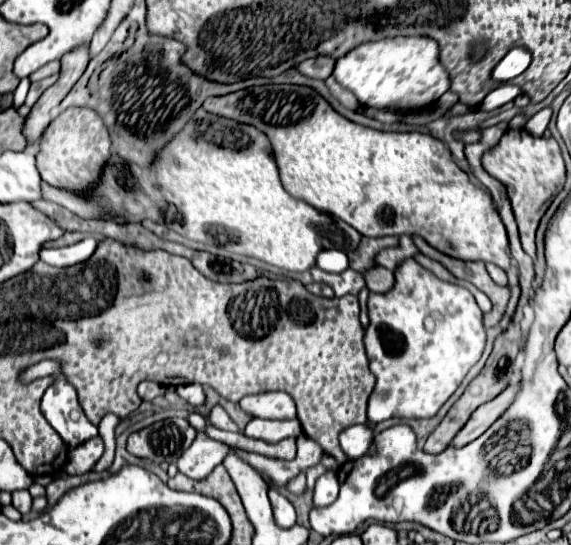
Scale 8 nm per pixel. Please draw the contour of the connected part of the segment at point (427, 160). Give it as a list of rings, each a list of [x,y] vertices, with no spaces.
[[[254,86],[228,96],[208,98],[204,102],[204,110],[222,118],[252,124],[262,130],[274,146],[286,192],[308,202],[316,210],[348,222],[362,236],[422,236],[432,248],[446,256],[466,262],[492,262],[504,270],[510,268],[510,244],[506,228],[490,194],[472,184],[470,174],[456,166],[448,146],[438,138],[421,132],[378,132],[360,126],[340,116],[316,90],[306,86]]]

